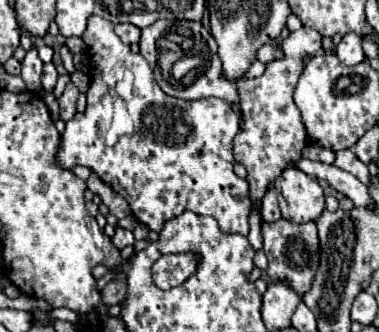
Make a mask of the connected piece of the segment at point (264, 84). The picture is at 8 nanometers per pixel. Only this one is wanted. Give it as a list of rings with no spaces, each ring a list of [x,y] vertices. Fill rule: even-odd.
[[[302,26],[300,30],[290,32],[290,36],[278,44],[278,48],[284,52],[284,58],[268,62],[266,72],[260,78],[236,82],[238,96],[240,96],[240,108],[242,108],[242,130],[236,134],[232,150],[234,150],[236,162],[240,162],[248,172],[246,180],[250,184],[250,200],[254,204],[250,210],[248,240],[250,240],[252,248],[256,248],[256,250],[262,248],[260,200],[264,198],[270,184],[282,174],[282,170],[302,158],[302,150],[310,142],[304,122],[302,122],[302,116],[300,116],[300,110],[296,108],[296,104],[292,100],[292,94],[294,94],[298,78],[304,72],[306,58],[310,58],[322,50],[320,40],[322,40],[322,36],[316,30]]]

